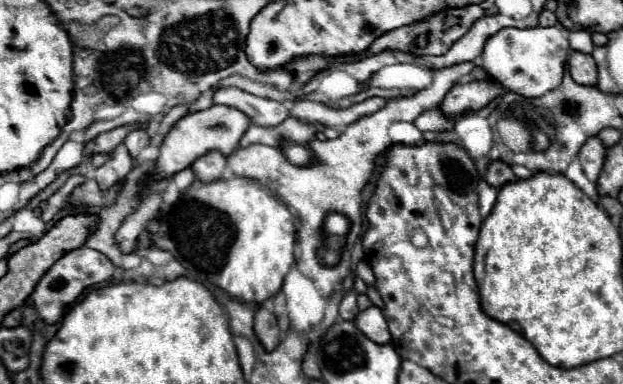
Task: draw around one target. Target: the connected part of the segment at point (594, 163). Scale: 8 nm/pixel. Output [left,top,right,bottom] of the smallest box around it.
[579,137,607,183]

